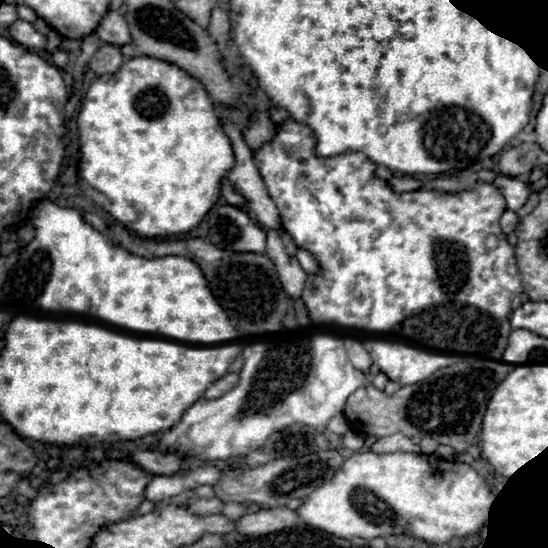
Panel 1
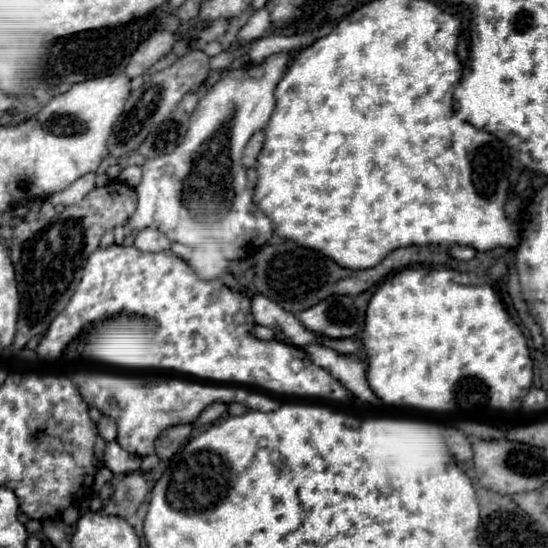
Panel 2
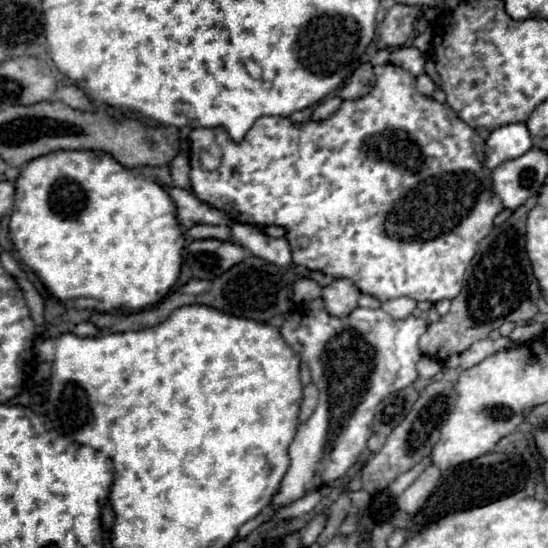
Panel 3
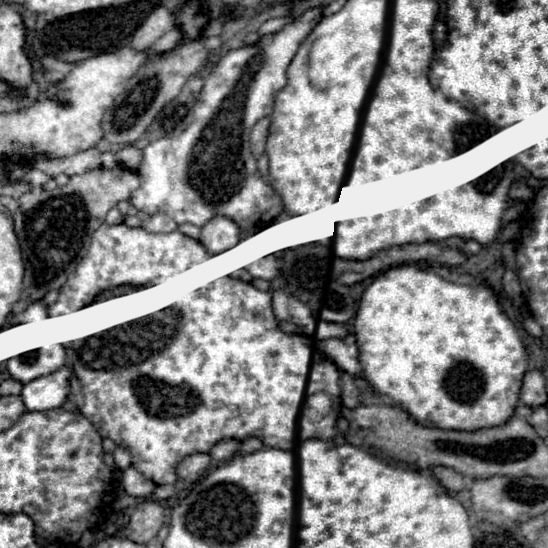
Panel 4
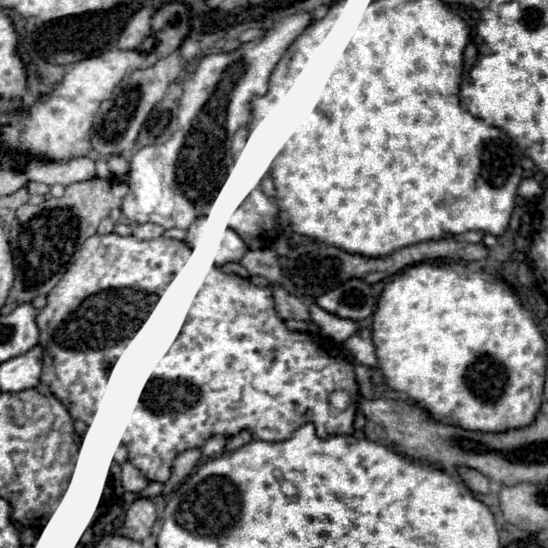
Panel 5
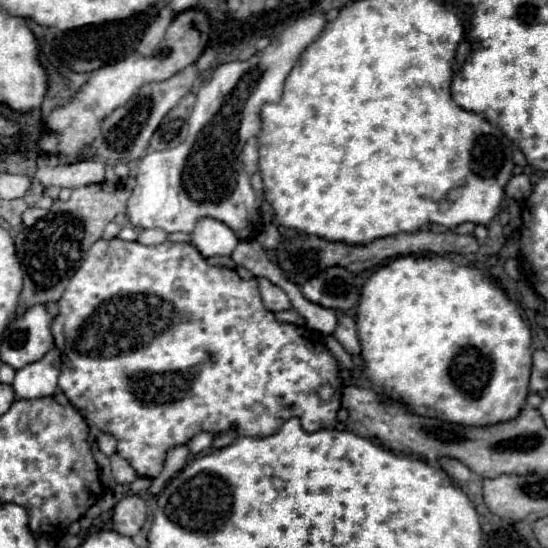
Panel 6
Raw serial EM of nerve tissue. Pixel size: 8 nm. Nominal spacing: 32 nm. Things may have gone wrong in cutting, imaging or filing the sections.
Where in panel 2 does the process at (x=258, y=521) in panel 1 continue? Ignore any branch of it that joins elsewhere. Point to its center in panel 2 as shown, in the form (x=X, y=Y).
(x=155, y=48)

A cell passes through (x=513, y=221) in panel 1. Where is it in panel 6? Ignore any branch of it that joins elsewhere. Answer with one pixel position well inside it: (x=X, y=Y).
(x=107, y=442)

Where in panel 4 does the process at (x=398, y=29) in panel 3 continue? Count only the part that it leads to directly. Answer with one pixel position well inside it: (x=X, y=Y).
(x=144, y=526)

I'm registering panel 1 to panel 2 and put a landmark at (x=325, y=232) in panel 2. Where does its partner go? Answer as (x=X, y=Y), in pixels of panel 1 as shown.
(x=198, y=309)

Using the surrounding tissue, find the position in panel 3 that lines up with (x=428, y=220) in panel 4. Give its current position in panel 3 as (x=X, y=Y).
(x=124, y=354)

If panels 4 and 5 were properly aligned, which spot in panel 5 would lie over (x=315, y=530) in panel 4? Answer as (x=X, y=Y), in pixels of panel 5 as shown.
(x=340, y=523)

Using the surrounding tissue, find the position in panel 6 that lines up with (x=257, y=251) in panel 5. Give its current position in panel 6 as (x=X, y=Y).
(x=244, y=244)

